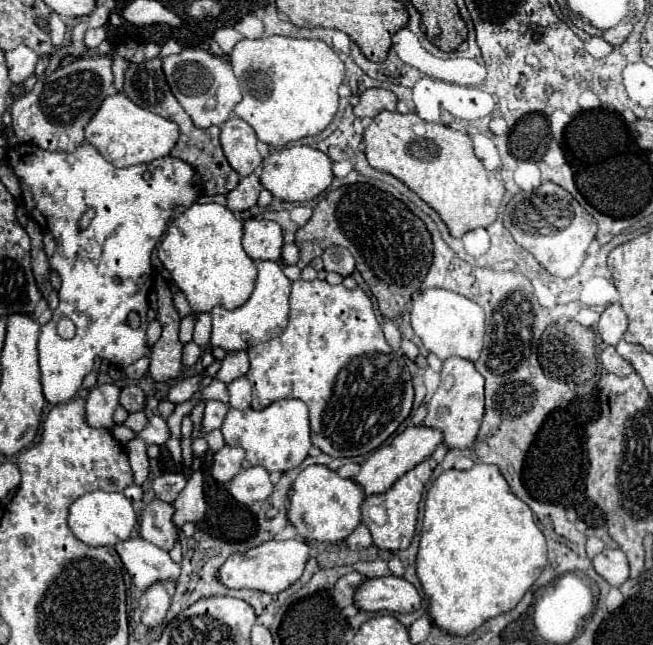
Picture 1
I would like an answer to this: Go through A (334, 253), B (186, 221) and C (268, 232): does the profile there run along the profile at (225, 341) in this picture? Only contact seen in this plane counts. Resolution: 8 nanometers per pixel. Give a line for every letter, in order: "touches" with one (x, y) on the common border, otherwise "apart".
A: apart
B: touches (246, 300)
C: touches (267, 260)

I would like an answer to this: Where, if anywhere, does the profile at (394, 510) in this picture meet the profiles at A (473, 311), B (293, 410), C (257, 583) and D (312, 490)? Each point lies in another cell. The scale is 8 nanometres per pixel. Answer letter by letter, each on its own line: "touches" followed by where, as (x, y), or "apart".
A: apart
B: apart
C: apart
D: touches (361, 511)

